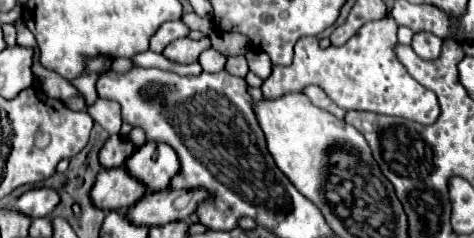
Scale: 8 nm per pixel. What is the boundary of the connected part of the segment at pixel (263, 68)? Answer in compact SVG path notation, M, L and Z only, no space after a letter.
M250 50L250 52L246 54L246 60L248 60L250 70L252 70L256 76L260 76L262 80L266 80L266 78L270 76L272 64L270 64L270 60L268 60L268 56L266 56L264 52L260 52L260 50Z

